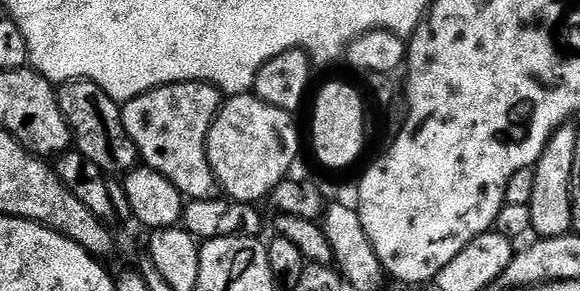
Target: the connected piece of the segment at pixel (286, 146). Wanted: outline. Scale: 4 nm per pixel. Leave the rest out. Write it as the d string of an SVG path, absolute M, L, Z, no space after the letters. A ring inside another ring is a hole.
M252 92L229 97L221 105L208 133L208 163L219 189L231 201L260 204L263 198L271 196L291 175L288 173L300 154L300 134L296 131L292 118L293 115L289 111L266 104Z

